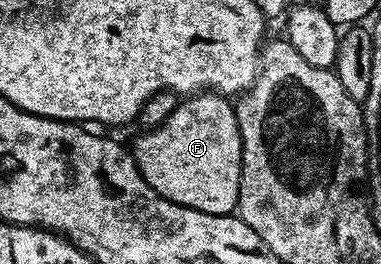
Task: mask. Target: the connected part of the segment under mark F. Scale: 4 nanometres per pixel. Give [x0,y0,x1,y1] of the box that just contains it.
[134,92,240,214]

